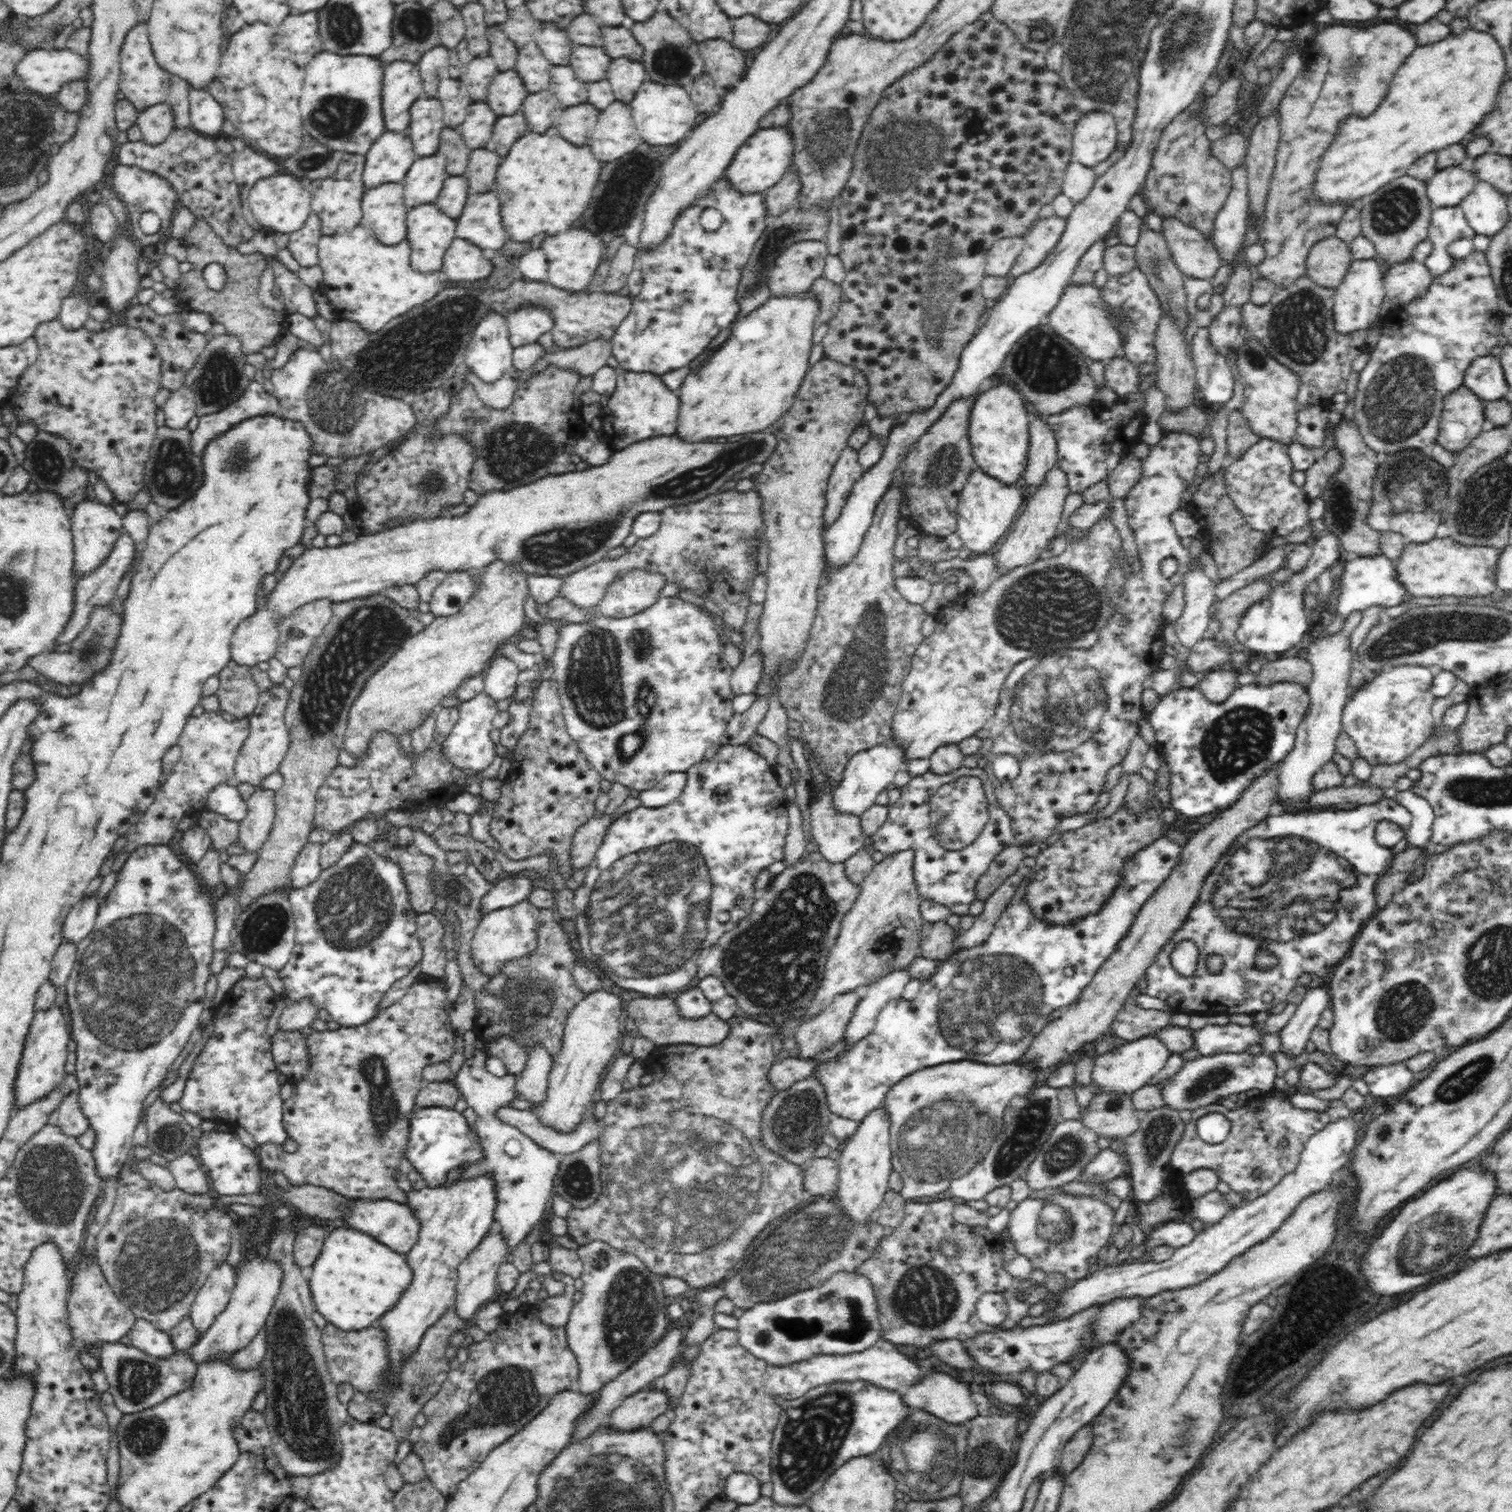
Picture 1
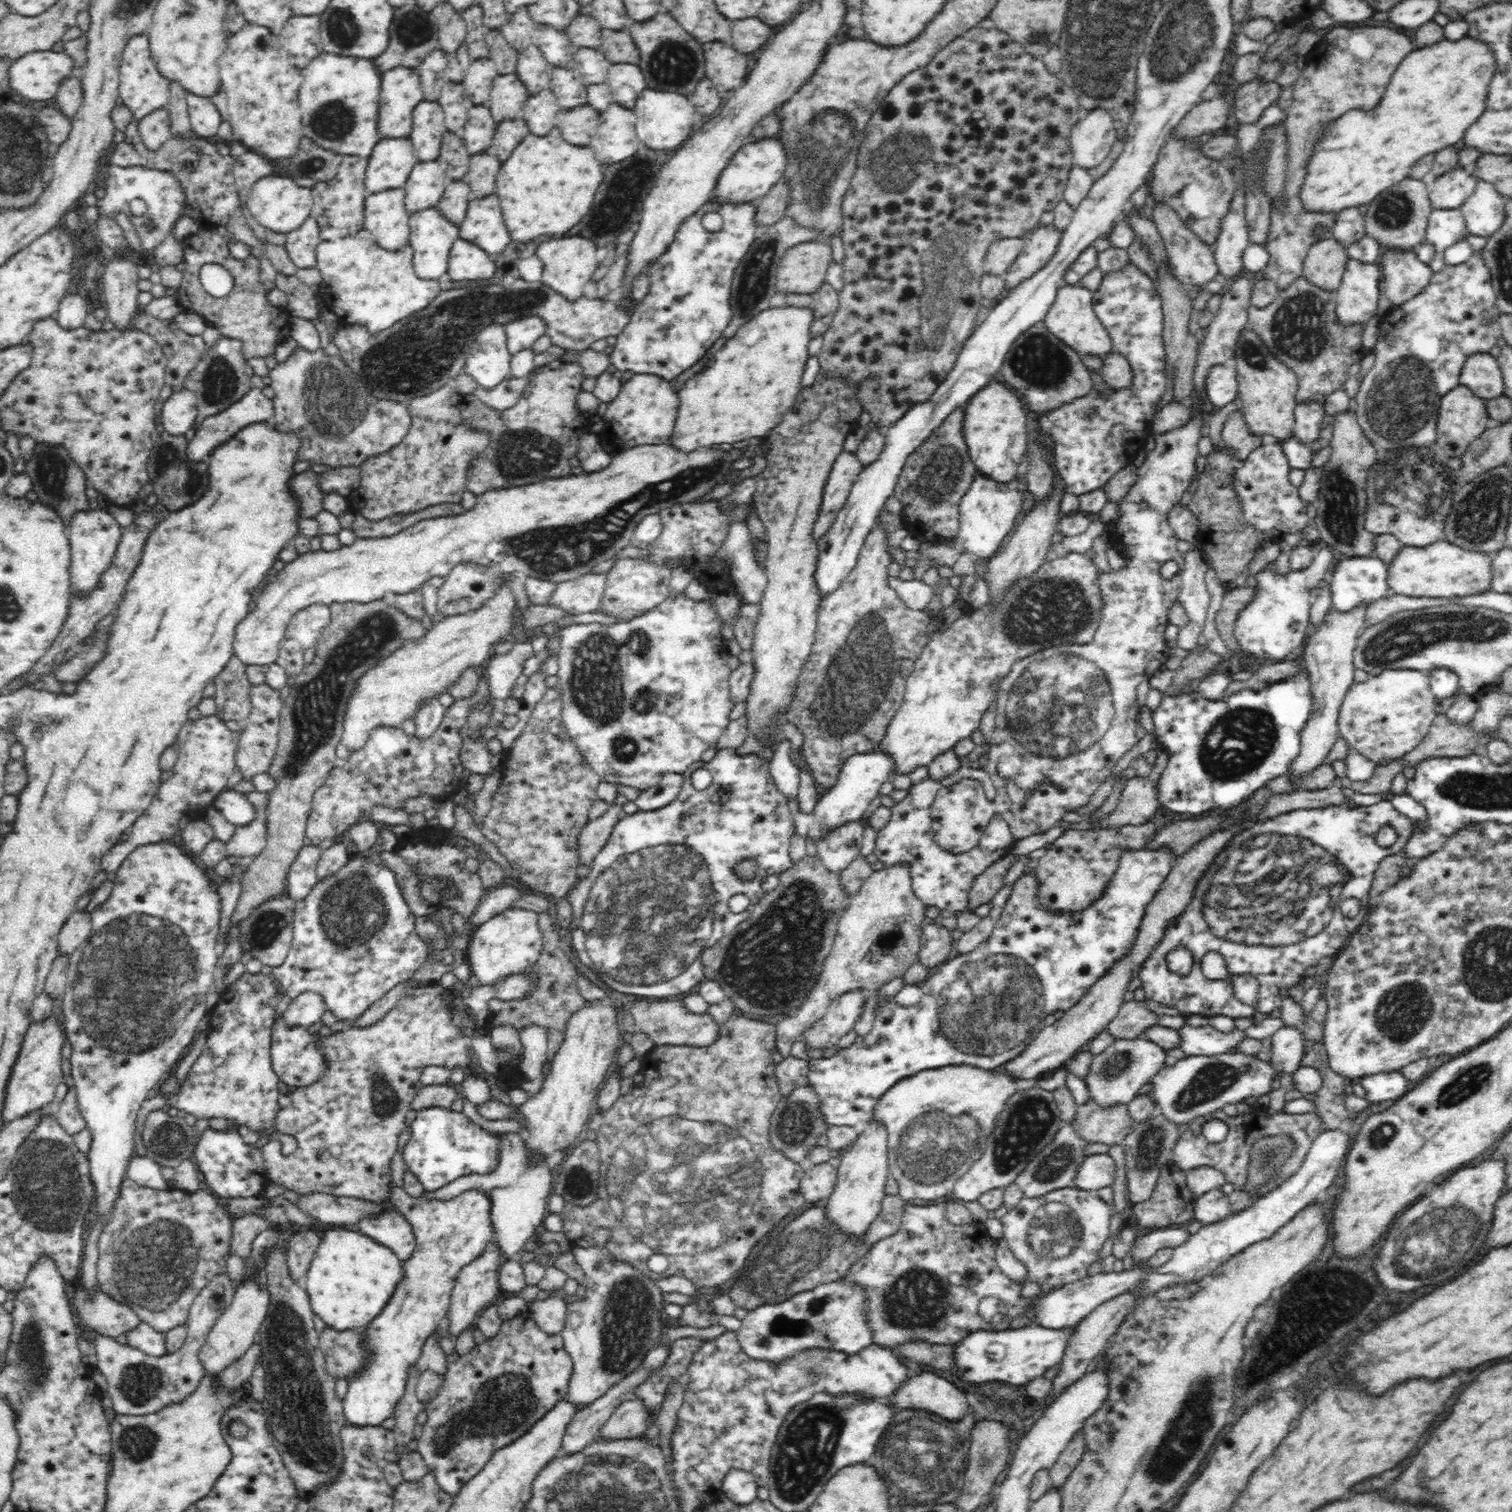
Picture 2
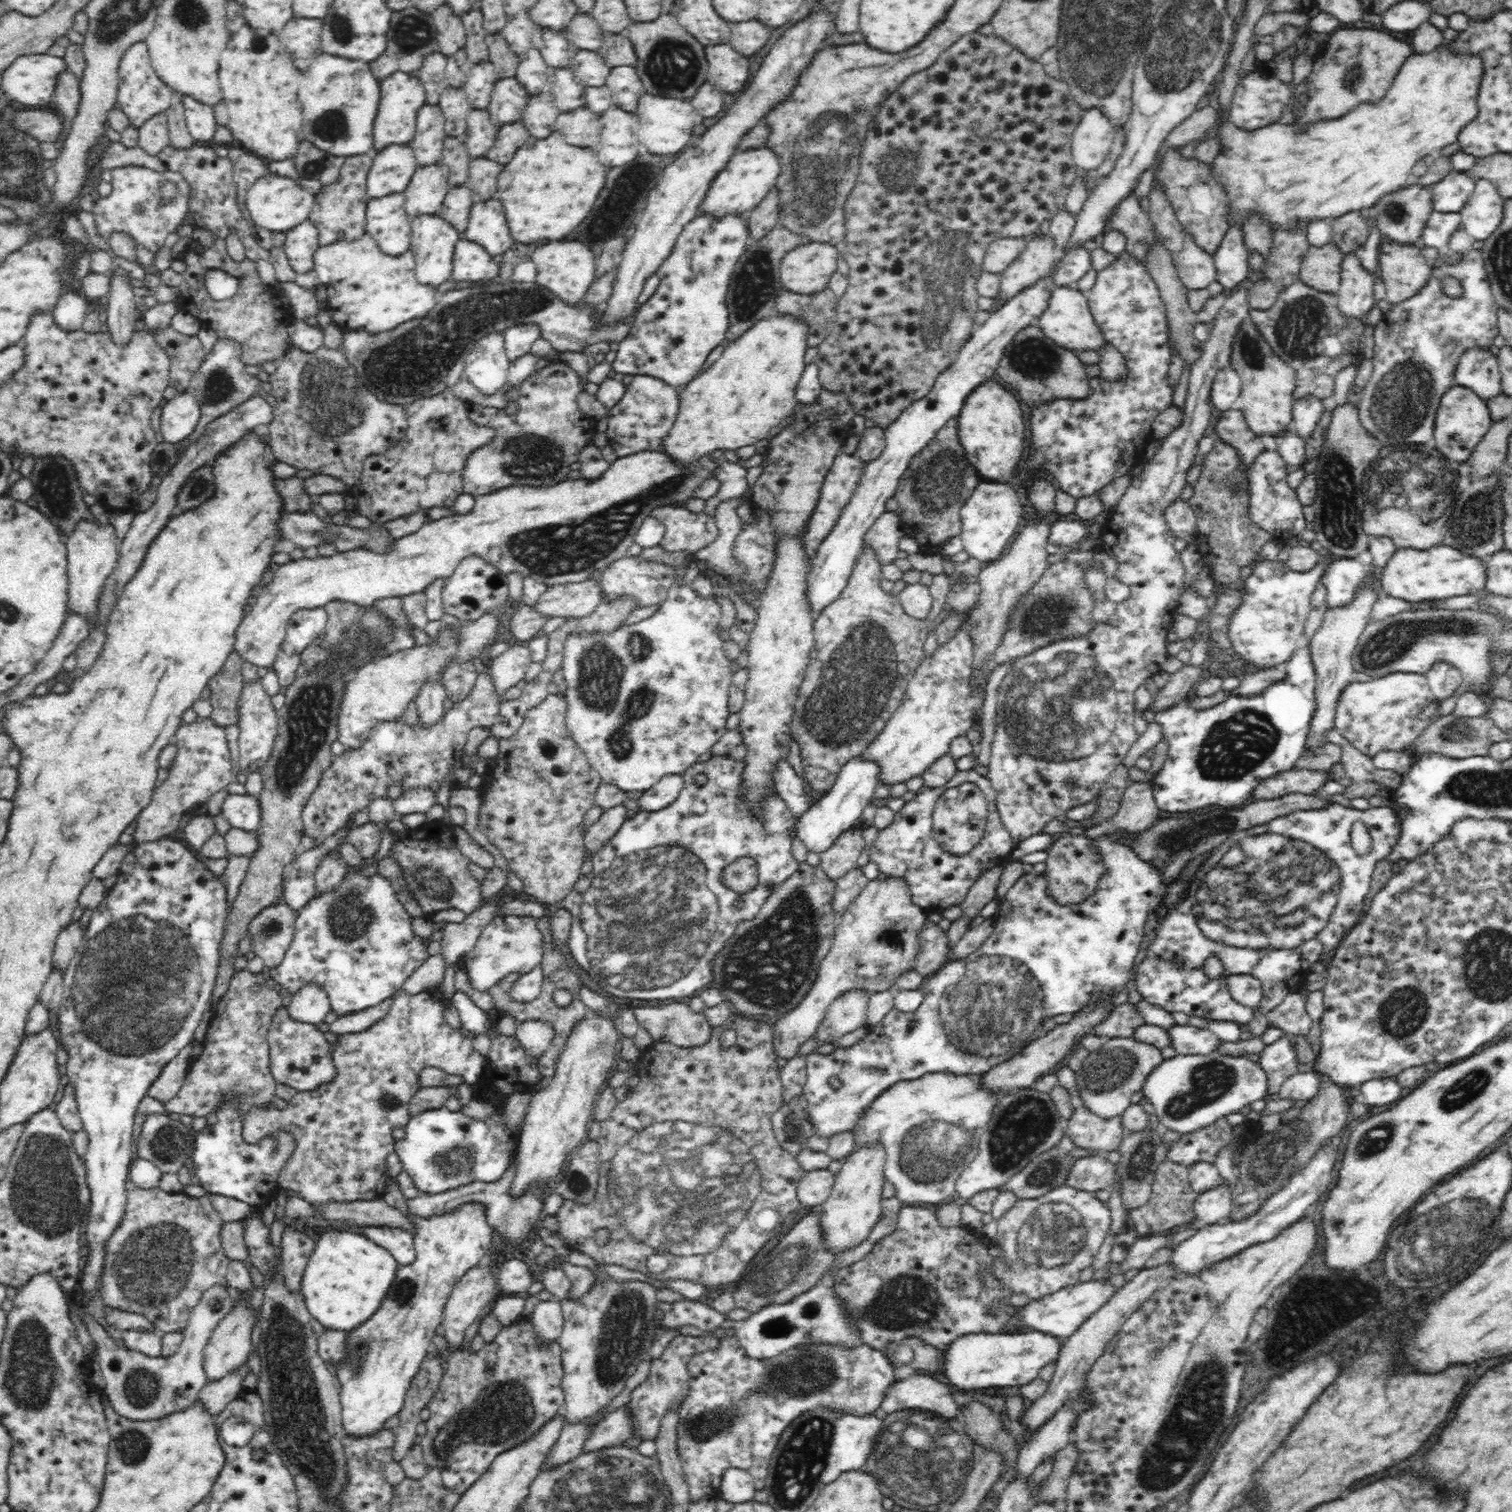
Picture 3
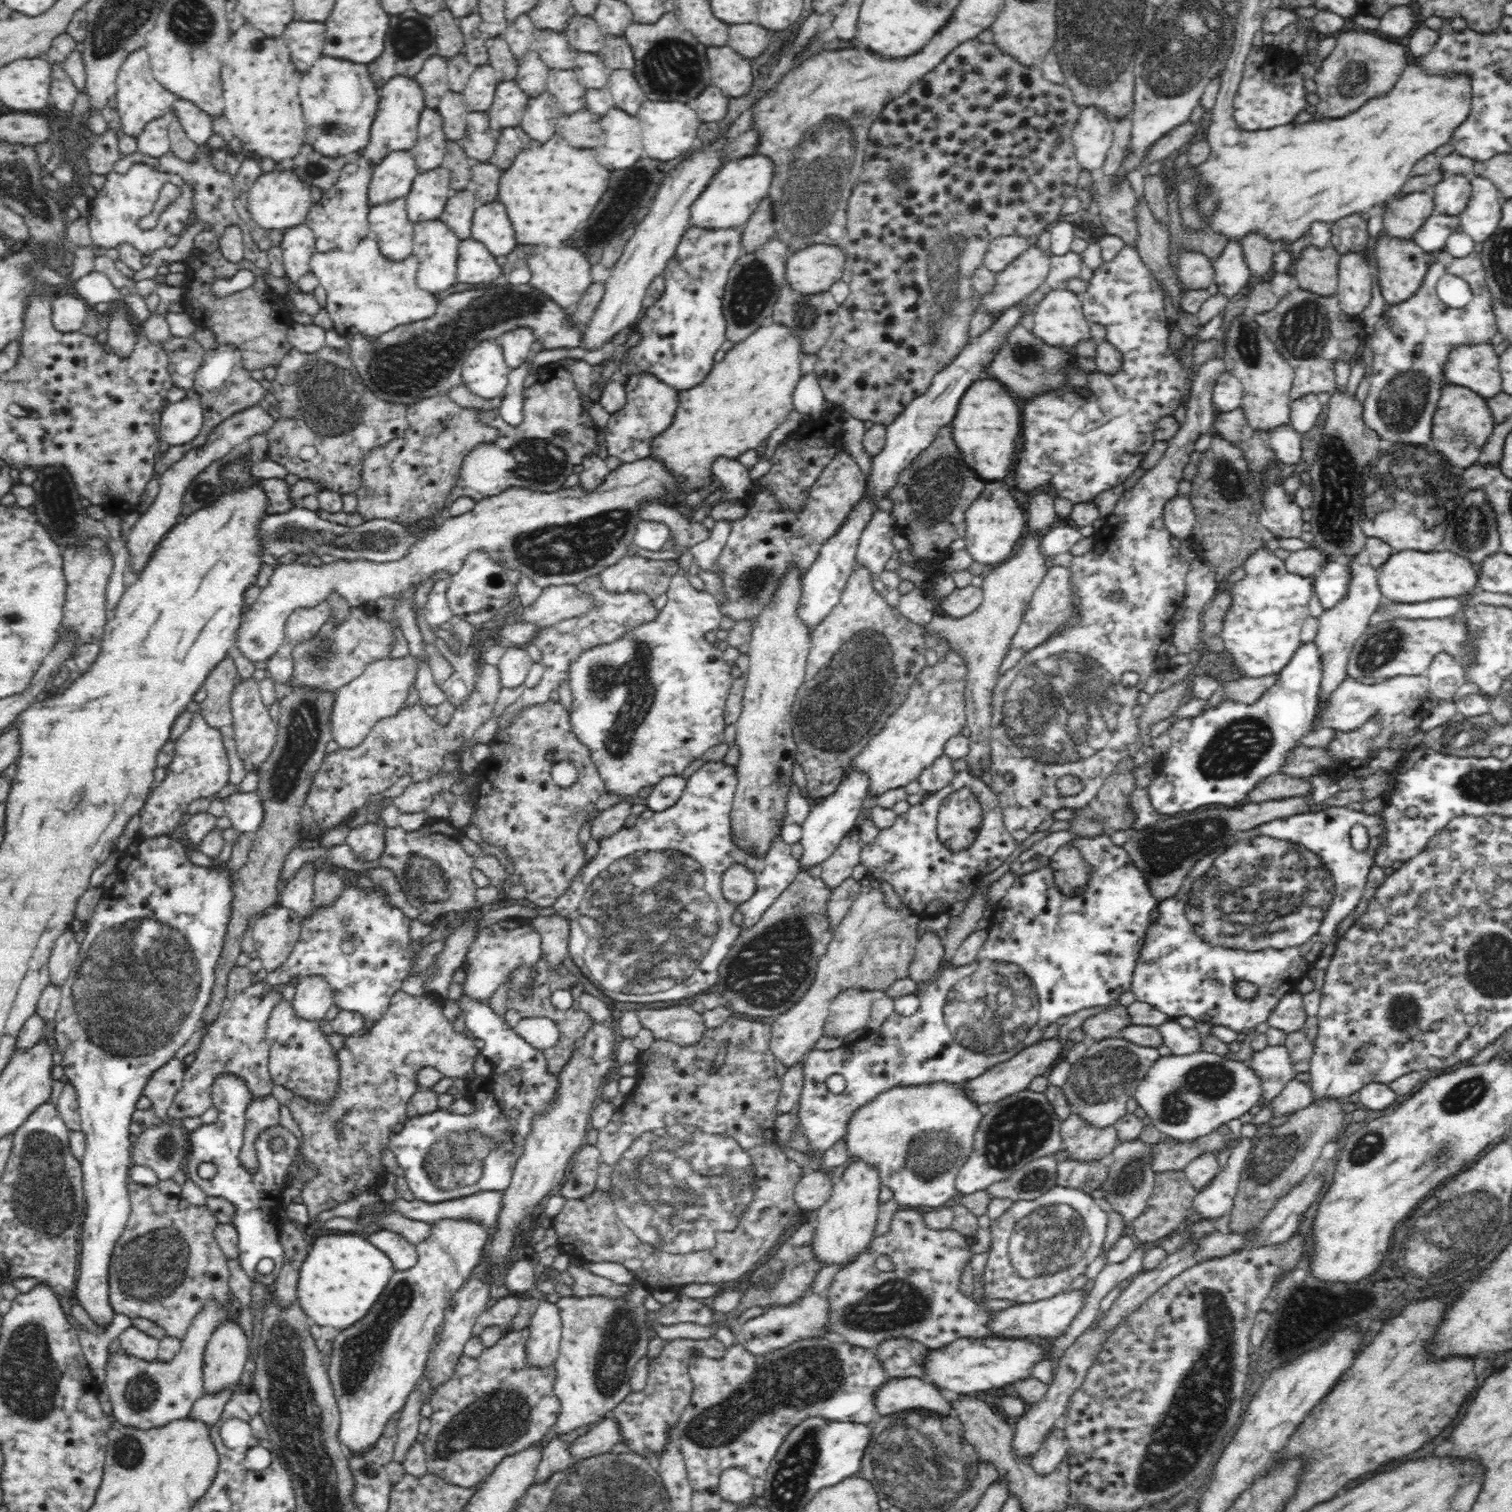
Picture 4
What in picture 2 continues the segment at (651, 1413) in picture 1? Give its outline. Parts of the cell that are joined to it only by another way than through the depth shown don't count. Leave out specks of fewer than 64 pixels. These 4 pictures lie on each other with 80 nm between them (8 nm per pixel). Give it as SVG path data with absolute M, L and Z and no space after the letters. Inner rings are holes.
M639 1400L625 1401L617 1406L611 1418L603 1424L598 1438L594 1441L603 1439L622 1439L622 1438L636 1438L643 1434L648 1427L651 1426L651 1418L644 1410L644 1404Z

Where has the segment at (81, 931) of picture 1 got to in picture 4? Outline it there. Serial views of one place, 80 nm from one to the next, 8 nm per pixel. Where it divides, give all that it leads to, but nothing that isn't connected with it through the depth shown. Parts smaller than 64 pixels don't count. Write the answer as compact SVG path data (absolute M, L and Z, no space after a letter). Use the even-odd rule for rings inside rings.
M69 928L65 934L62 934L56 940L56 944L51 950L48 964L50 985L60 988L70 974L72 965L80 956L80 953L75 934Z

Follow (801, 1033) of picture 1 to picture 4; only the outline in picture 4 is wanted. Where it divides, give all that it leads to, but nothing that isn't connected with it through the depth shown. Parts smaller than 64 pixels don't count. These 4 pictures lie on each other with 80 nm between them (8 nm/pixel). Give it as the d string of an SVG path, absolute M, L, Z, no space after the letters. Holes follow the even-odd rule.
M843 990L830 1004L823 1033L840 1037L866 1029L873 1002L870 990Z

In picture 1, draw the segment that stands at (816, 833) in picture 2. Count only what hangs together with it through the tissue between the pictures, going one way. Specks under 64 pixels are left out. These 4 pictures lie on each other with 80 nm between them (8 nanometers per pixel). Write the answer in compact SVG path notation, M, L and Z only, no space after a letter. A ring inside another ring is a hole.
M893 743L876 745L868 750L857 752L846 762L842 778L835 784L833 806L843 815L853 814L859 817L865 810L876 805L876 796L893 782L894 774L906 768L902 749Z

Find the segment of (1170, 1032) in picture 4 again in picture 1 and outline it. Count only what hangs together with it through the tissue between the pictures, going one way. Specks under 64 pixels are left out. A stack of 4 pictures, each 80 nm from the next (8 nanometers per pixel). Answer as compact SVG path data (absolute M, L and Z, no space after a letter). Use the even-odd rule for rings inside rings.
M1229 1023L1226 1026L1206 1025L1192 1030L1192 1049L1197 1050L1200 1056L1246 1051L1250 1044L1258 1044L1260 1040L1262 1035L1253 1025L1240 1026Z

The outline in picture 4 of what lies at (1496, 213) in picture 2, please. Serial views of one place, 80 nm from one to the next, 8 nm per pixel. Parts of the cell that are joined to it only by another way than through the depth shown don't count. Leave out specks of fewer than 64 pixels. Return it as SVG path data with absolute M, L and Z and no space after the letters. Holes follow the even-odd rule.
M1469 175L1472 193L1467 207L1459 214L1459 229L1474 242L1484 242L1496 229L1501 216L1502 197L1491 180Z

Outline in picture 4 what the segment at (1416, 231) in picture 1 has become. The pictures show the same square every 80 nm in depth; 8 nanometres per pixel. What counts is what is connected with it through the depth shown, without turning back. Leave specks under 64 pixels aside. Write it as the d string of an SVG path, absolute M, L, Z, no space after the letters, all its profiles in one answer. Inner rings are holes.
M1431 191L1413 192L1386 203L1383 228L1390 237L1403 240L1411 240L1412 234L1434 214L1435 204Z

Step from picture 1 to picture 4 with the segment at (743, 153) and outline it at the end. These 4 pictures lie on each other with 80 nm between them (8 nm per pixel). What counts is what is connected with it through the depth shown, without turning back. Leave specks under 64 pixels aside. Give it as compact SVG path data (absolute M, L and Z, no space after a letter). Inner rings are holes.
M762 154L748 155L739 159L732 159L727 162L713 178L710 178L709 185L695 202L694 206L690 206L690 226L698 227L698 229L727 229L728 227L744 226L748 219L754 214L755 209L758 208L759 202L767 197L768 190L770 190L771 181L774 175L774 163L768 156Z

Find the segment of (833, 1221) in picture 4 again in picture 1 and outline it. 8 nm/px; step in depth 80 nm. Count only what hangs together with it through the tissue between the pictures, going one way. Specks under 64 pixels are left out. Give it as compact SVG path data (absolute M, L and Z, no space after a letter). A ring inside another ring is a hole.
M883 1106L870 1111L859 1123L848 1141L841 1146L841 1156L837 1161L839 1180L833 1196L837 1198L838 1206L845 1210L846 1217L855 1223L865 1223L871 1219L873 1212L882 1204L885 1194L889 1191L889 1176L892 1170L890 1150L889 1113Z

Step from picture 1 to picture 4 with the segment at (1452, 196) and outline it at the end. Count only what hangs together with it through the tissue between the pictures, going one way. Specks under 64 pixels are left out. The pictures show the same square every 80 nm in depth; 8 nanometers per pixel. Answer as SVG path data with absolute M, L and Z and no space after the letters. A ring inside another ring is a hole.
M1450 175L1431 188L1434 200L1434 214L1459 215L1470 201L1472 185L1469 176Z

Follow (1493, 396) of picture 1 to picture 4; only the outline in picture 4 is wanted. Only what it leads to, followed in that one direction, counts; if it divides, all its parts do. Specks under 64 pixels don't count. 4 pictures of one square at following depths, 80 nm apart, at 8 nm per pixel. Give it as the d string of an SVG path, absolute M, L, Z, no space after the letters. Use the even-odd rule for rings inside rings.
M1490 342L1454 346L1442 374L1447 384L1466 387L1486 400L1503 392L1499 355Z

